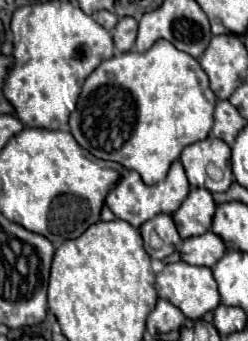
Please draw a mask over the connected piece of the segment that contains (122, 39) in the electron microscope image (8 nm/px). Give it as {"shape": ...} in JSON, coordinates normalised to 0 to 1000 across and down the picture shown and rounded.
{"shape":[[[528,47],[480,53],[480,65],[472,65],[464,88],[456,88],[464,141],[480,152],[520,152],[520,147],[536,147],[544,111],[552,111],[552,59],[528,53]]]}

